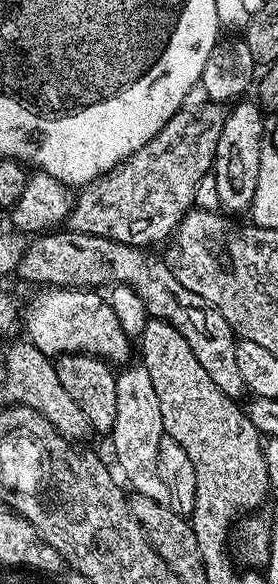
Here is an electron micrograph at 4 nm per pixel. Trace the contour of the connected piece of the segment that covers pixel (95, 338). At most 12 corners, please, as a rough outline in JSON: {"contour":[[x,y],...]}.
{"contour":[[40,288],[21,319],[47,357],[122,349],[89,289]]}

